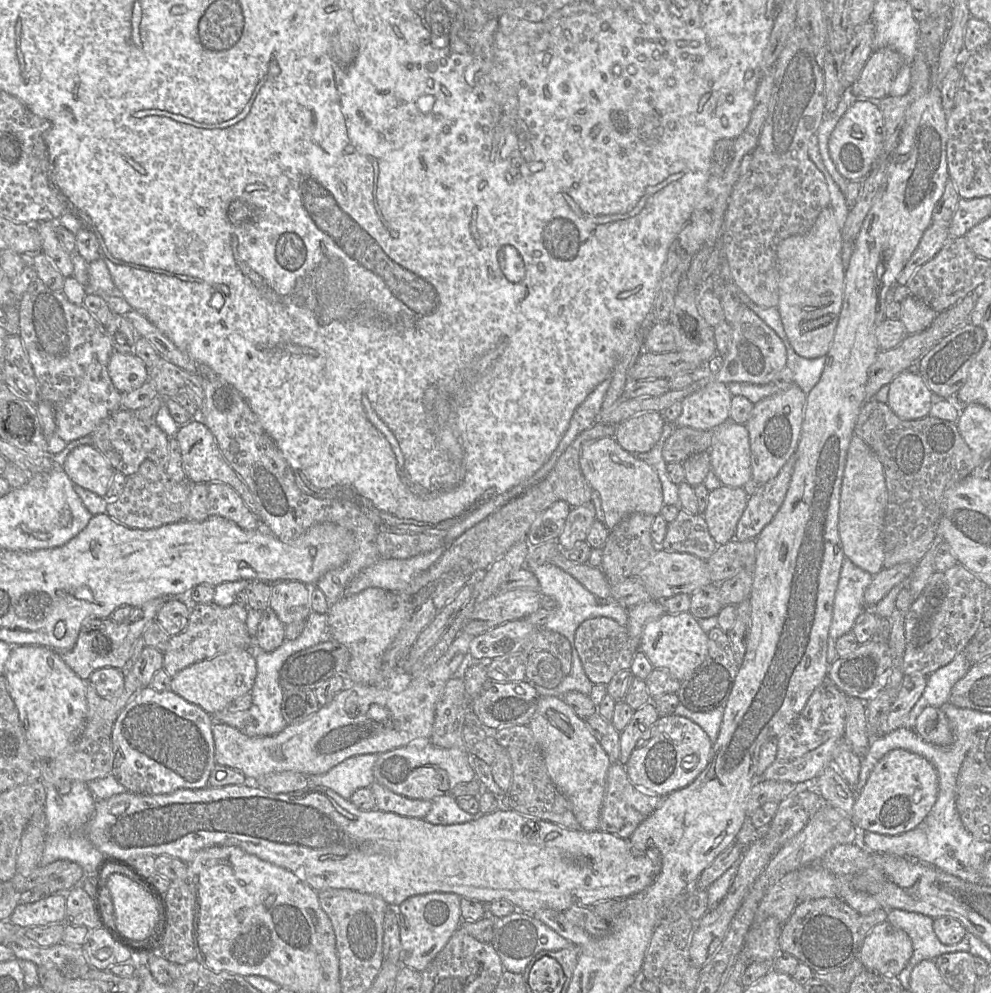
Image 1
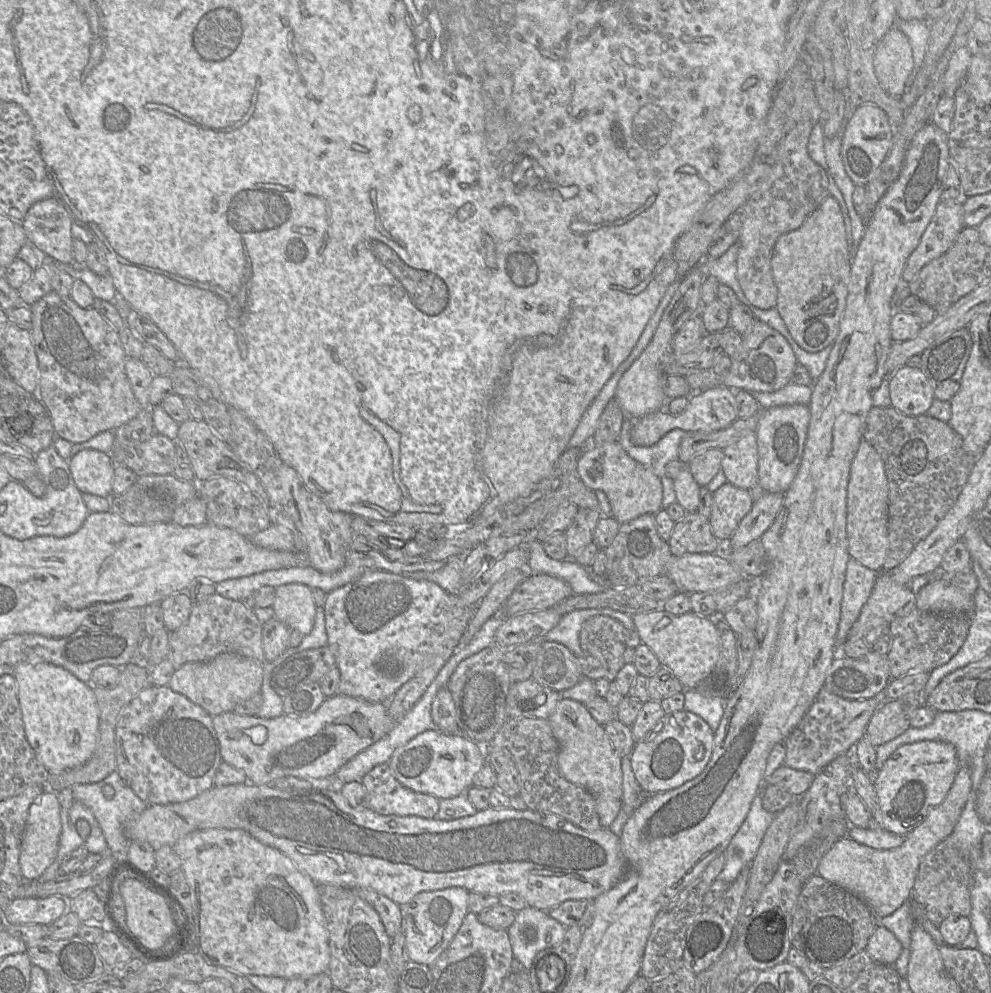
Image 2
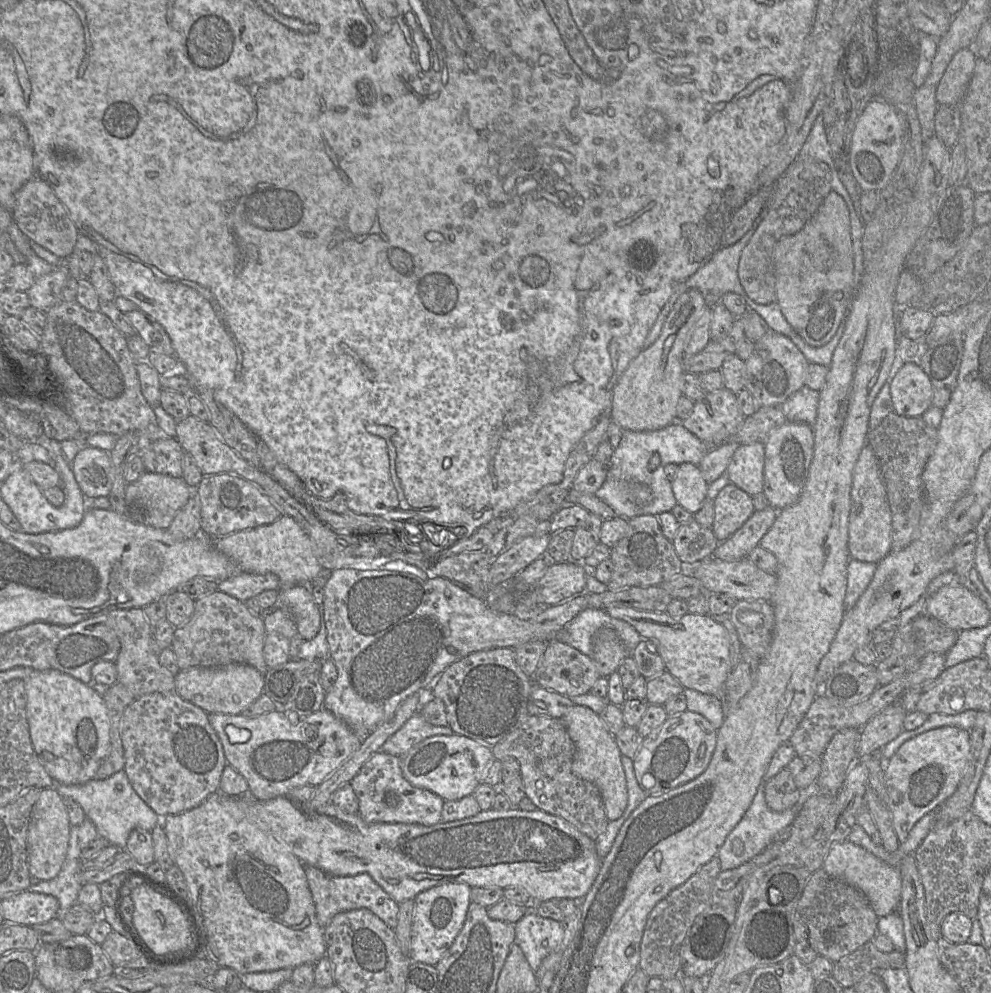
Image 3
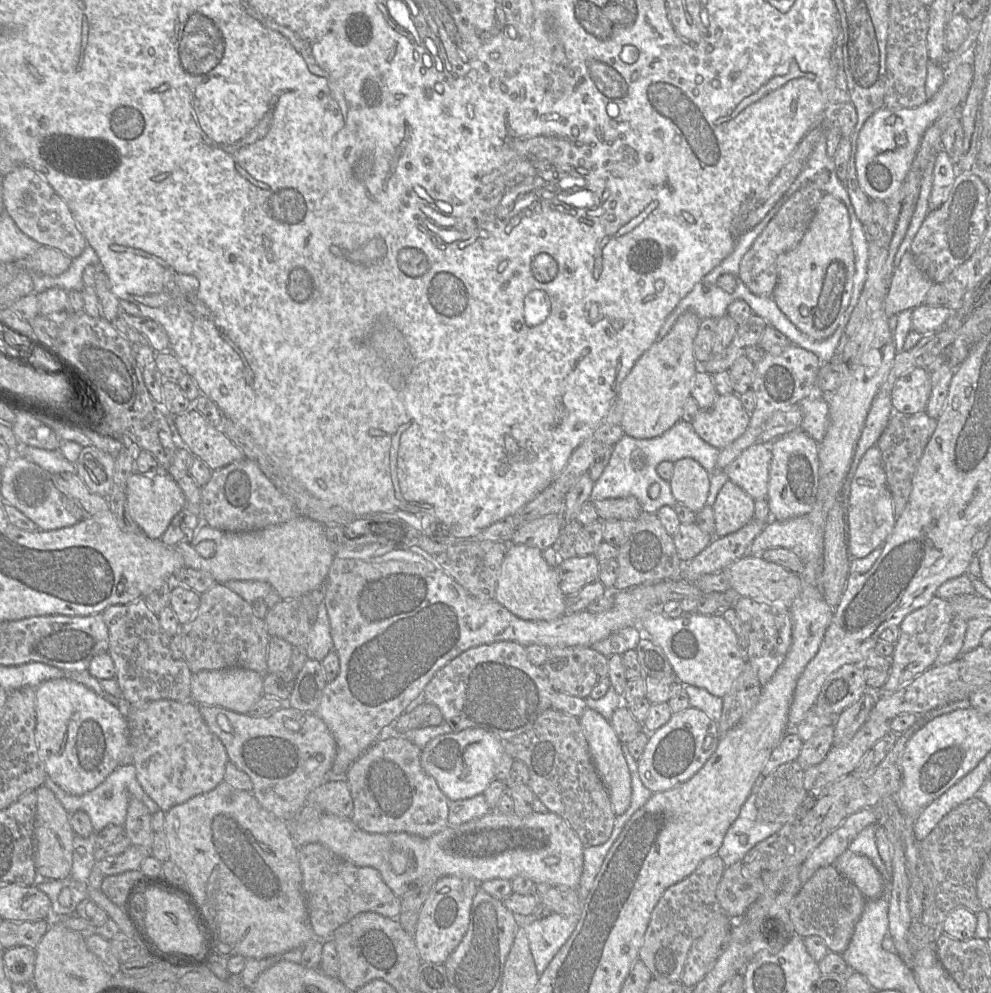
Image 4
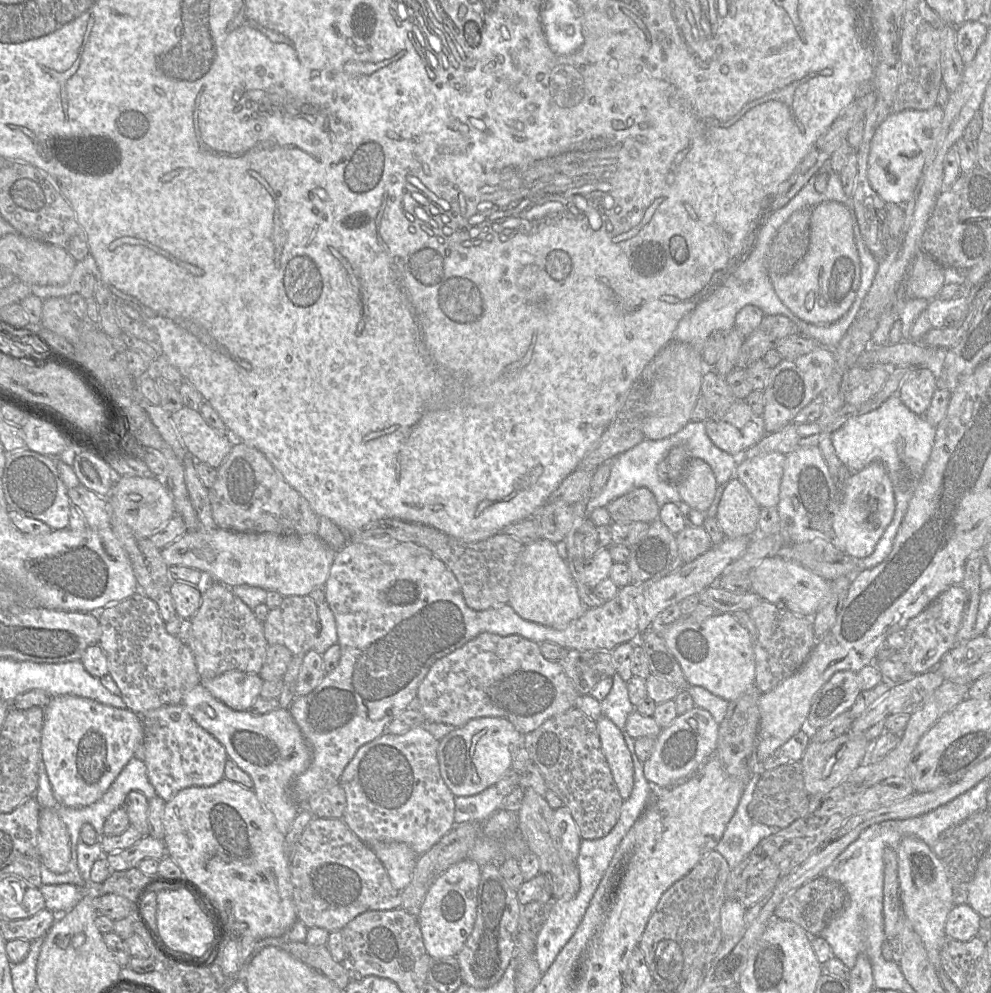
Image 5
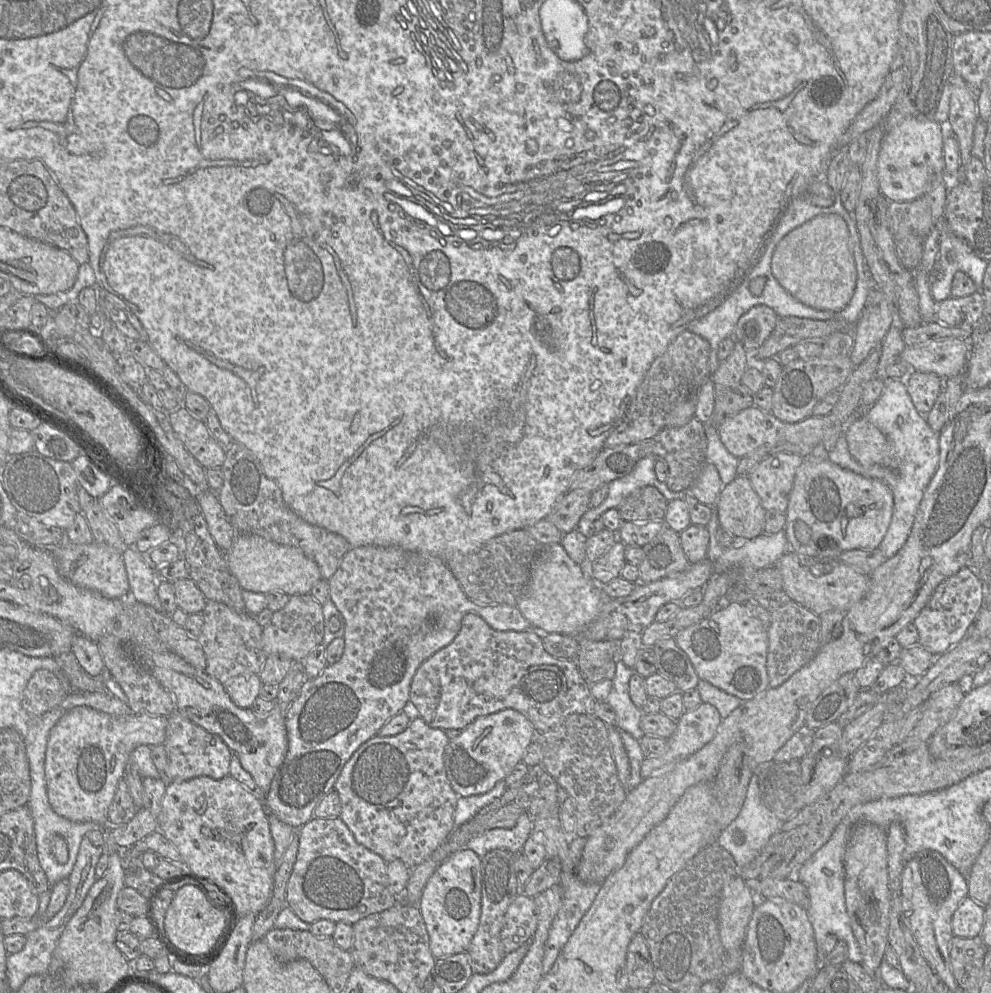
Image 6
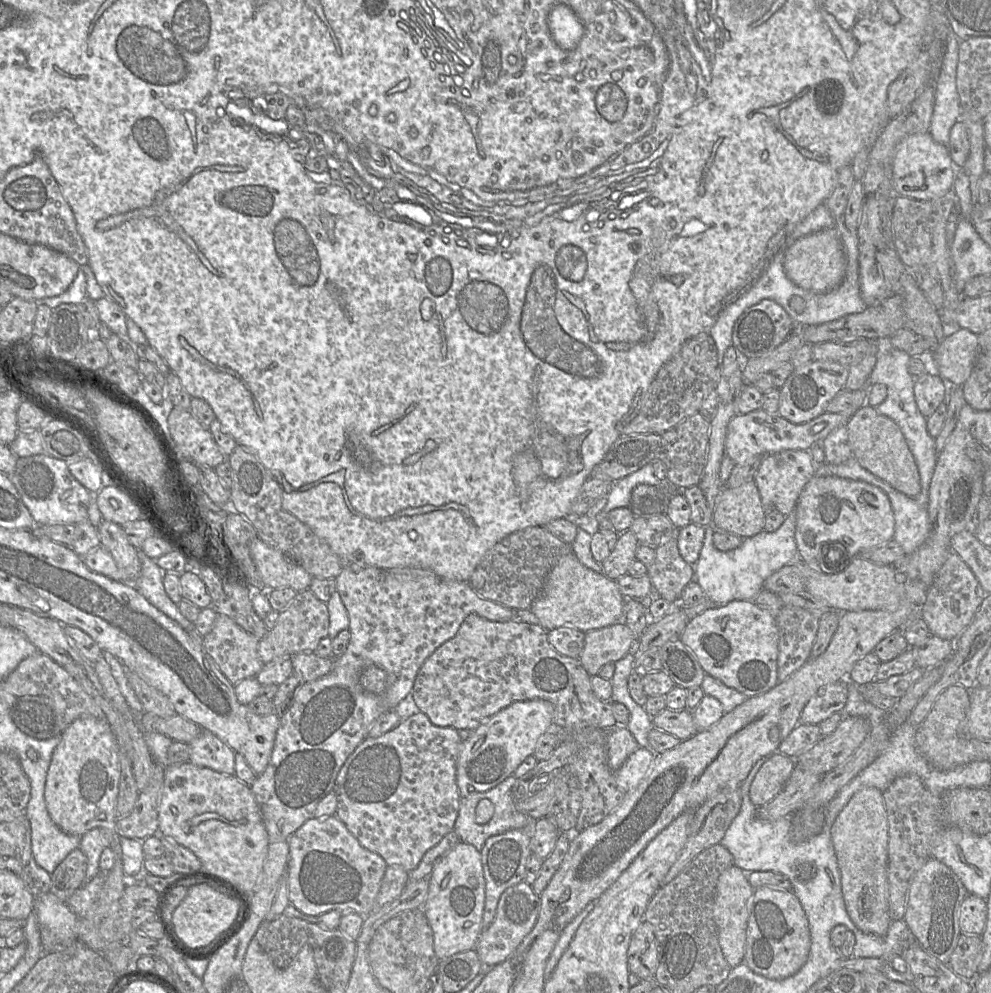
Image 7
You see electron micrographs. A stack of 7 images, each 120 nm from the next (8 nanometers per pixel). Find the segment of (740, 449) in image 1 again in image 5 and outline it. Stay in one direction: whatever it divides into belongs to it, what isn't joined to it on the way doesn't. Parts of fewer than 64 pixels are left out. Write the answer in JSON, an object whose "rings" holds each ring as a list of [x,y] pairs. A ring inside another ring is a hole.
{"rings":[[[772,452],[750,459],[738,458],[735,477],[750,492],[759,507],[776,507],[786,456]]]}

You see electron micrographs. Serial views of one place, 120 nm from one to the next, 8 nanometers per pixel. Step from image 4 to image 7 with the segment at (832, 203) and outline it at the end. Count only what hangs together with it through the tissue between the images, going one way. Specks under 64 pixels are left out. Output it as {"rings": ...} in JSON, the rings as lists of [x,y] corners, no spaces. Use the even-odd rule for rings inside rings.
{"rings":[[[822,230],[789,243],[785,250],[784,271],[795,285],[813,293],[825,294],[837,289],[844,280],[846,259],[839,237]]]}

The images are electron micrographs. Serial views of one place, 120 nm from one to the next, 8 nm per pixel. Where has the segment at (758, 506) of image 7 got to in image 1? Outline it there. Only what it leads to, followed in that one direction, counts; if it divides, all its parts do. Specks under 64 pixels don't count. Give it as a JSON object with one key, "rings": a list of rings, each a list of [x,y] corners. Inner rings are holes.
{"rings":[[[722,484],[709,491],[703,517],[708,531],[717,545],[734,539],[737,523],[742,516],[749,496],[743,487],[729,487]]]}

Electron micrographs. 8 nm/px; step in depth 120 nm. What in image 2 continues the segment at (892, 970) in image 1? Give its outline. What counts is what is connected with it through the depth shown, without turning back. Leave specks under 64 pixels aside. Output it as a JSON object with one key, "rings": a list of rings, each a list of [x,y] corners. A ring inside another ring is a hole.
{"rings":[[[877,926],[865,951],[876,963],[894,966],[901,955],[903,946],[897,937],[884,926]]]}

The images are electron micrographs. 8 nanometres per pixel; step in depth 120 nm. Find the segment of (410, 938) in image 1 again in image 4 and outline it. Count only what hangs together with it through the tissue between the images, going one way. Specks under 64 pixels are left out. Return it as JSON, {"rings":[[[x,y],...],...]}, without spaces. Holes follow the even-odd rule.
{"rings":[[[444,876],[437,880],[423,903],[412,933],[422,962],[444,964],[465,935],[479,883],[468,877]]]}

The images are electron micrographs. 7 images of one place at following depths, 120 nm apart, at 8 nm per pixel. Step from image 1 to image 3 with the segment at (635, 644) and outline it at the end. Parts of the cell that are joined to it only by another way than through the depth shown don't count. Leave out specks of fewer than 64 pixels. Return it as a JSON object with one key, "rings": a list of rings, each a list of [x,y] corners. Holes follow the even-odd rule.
{"rings":[[[603,627],[591,638],[592,659],[601,677],[609,677],[618,671],[621,663],[631,654],[614,629]]]}

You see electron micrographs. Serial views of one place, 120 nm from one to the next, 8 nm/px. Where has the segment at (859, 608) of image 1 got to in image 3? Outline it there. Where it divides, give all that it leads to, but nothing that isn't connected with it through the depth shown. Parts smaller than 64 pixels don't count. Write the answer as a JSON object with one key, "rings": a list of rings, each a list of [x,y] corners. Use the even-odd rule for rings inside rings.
{"rings":[[[850,558],[847,565],[847,588],[844,599],[845,612],[851,609],[870,584],[876,563],[862,562]]]}

